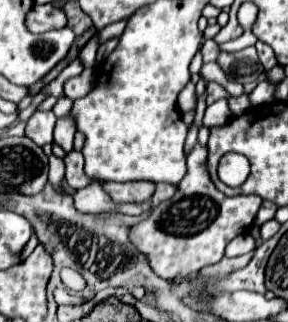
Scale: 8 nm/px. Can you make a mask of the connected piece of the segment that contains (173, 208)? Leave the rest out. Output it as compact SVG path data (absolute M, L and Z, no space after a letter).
M195 146L187 156L187 176L181 180L175 196L161 202L151 210L149 218L133 226L133 246L149 256L151 268L163 276L173 278L177 274L197 274L203 266L215 264L223 258L225 246L239 234L247 234L255 220L255 214L263 202L259 196L225 196L215 188L205 170L205 146Z

